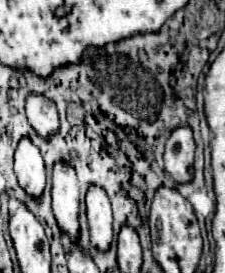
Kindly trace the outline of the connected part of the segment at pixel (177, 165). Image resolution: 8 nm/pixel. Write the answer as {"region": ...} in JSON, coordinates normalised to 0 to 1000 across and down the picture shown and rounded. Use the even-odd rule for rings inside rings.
{"region":[[[804,458],[751,495],[733,524],[733,626],[787,670],[858,656],[858,568],[867,568],[858,480],[840,458]]]}

